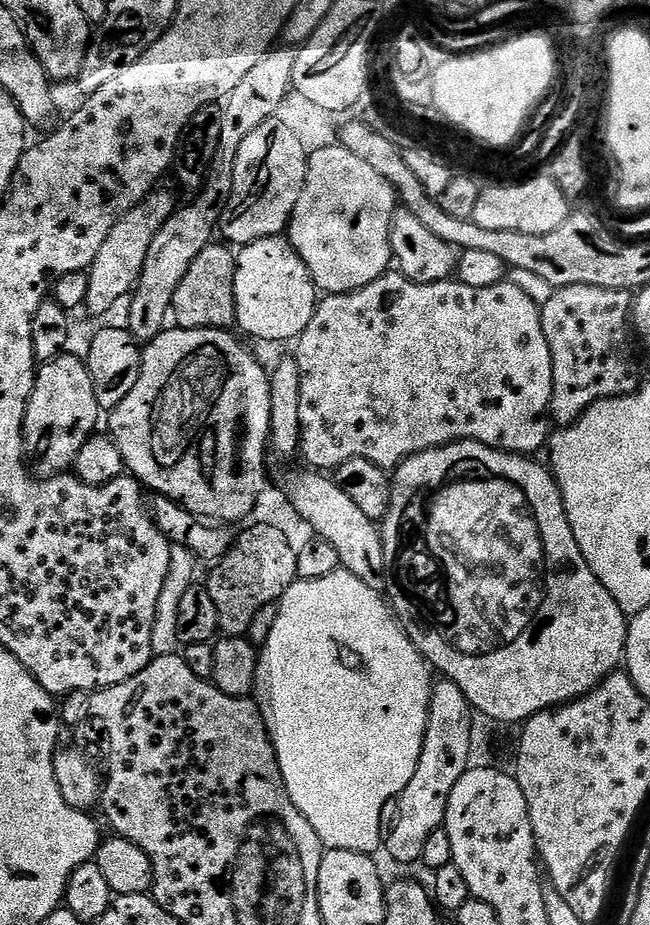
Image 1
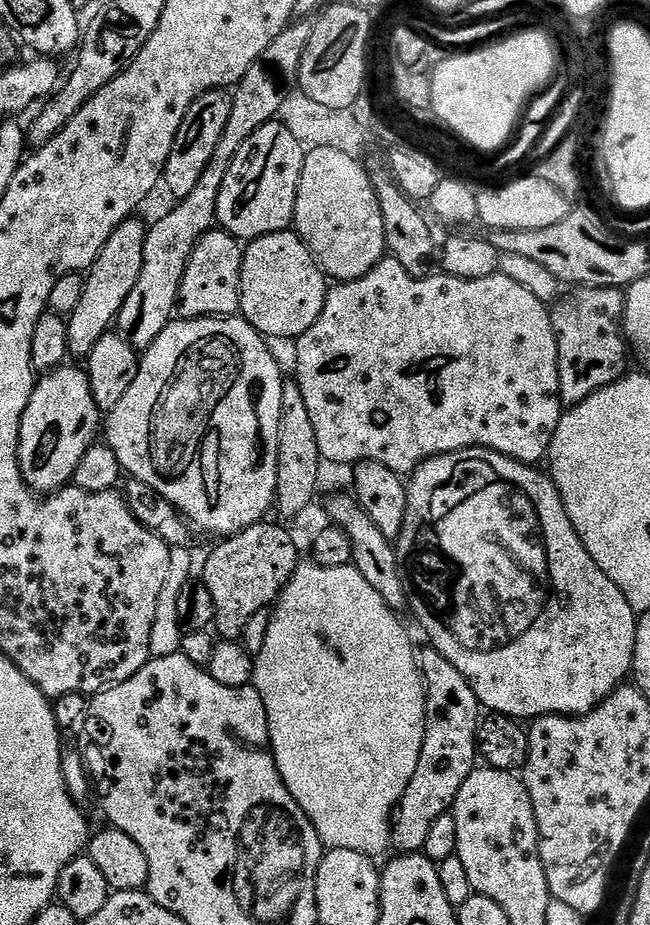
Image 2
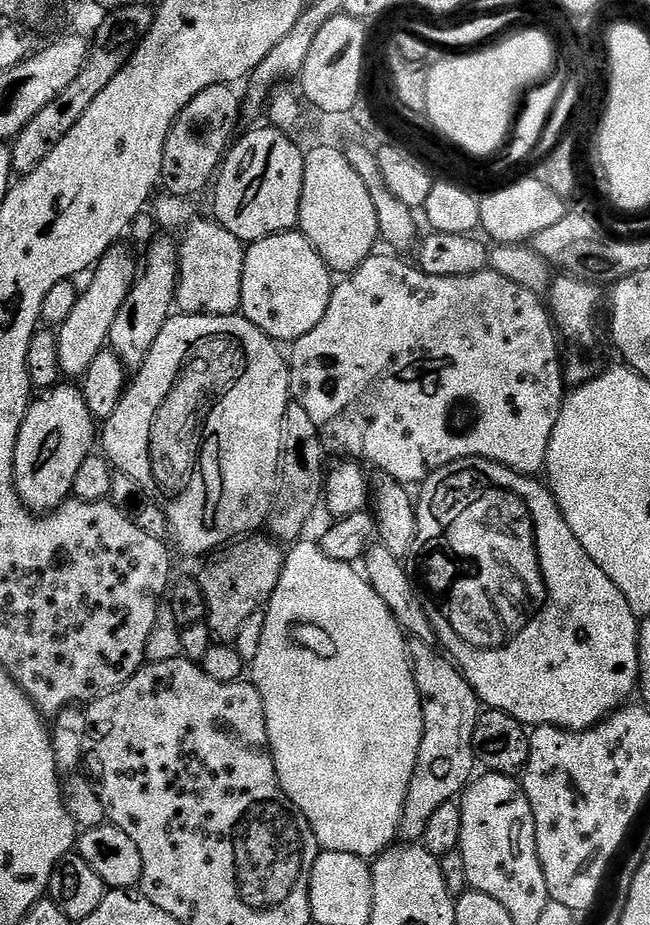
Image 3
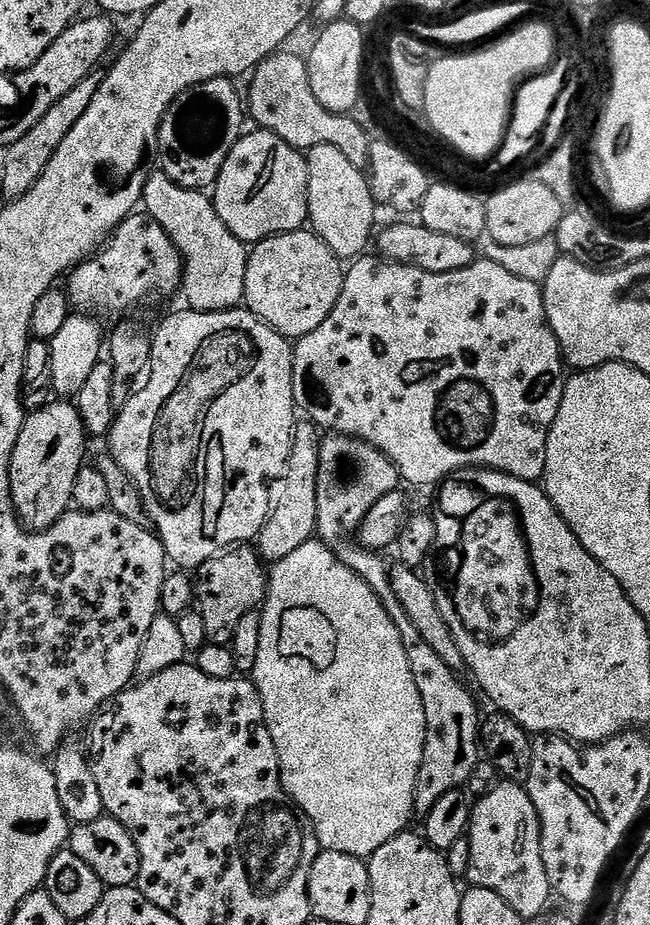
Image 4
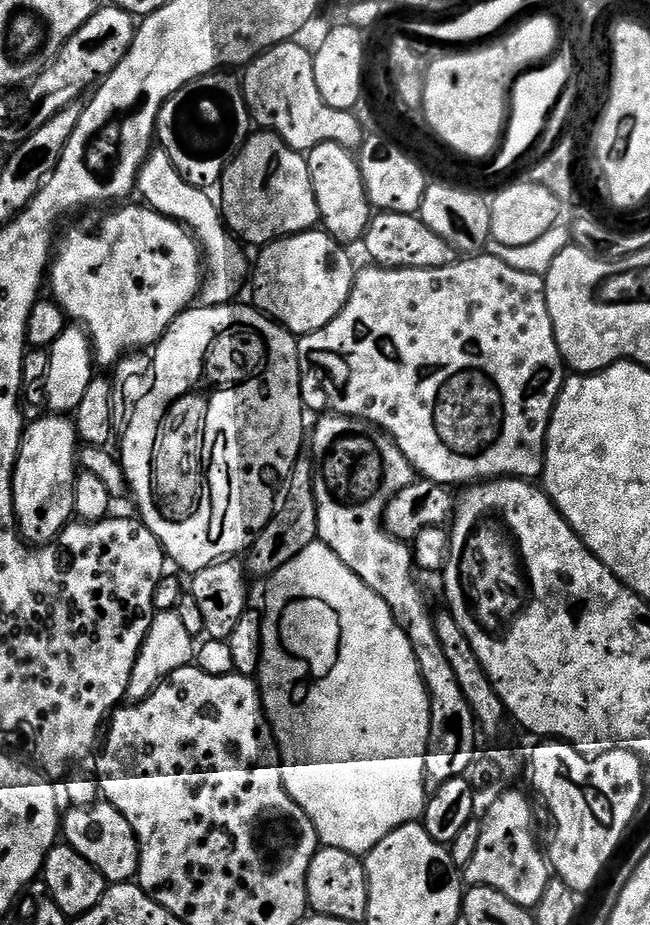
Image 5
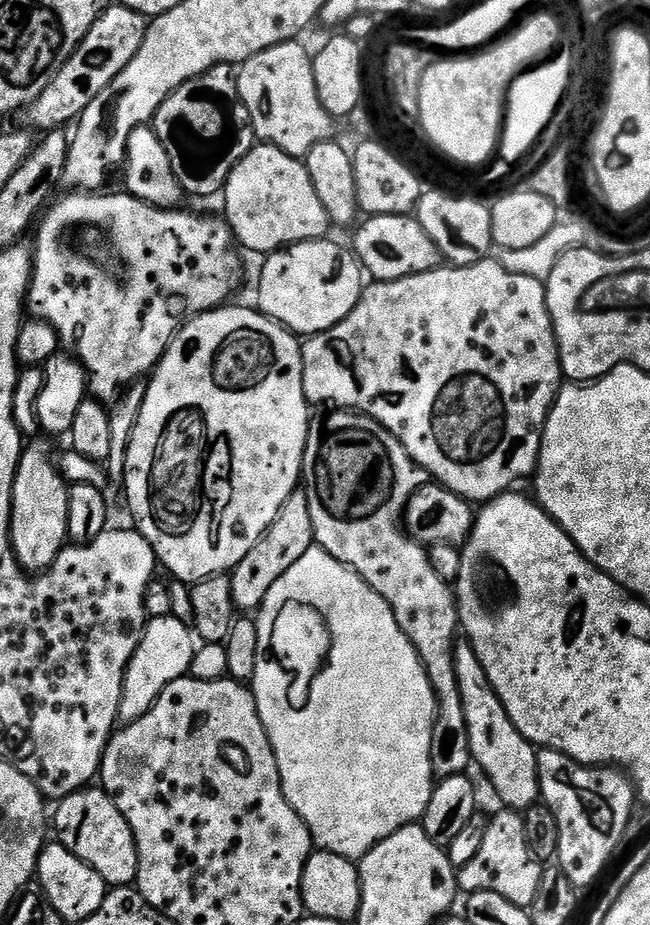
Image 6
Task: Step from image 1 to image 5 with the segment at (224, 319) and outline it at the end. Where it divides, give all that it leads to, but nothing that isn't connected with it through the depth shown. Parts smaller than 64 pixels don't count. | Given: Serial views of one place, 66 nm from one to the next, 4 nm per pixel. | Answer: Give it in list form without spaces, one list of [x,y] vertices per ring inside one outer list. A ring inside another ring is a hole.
[[[155,149],[148,159],[145,160],[143,167],[140,168],[139,178],[137,180],[137,193],[144,200],[143,203],[152,208],[156,213],[162,214],[164,217],[170,217],[184,225],[184,227],[192,233],[197,244],[200,247],[202,259],[205,266],[204,281],[201,284],[199,299],[205,307],[216,307],[233,303],[240,290],[240,283],[247,281],[250,274],[250,268],[246,266],[246,260],[240,250],[241,243],[230,233],[227,221],[223,217],[223,211],[217,204],[217,201],[205,189],[198,187],[190,187],[177,170],[174,169],[173,163],[163,149]]]

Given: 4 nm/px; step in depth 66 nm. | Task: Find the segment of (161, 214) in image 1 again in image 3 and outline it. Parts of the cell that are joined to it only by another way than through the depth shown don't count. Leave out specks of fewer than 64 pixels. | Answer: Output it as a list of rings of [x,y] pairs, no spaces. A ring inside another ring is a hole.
[[[113,246],[96,263],[88,289],[85,287],[81,291],[74,311],[70,313],[70,318],[66,318],[66,322],[58,326],[56,332],[58,360],[60,371],[65,377],[84,377],[86,370],[90,370],[94,358],[98,358],[98,354],[108,348],[110,326],[114,326],[114,318],[118,318],[118,310],[122,310],[122,302],[126,302],[130,290],[136,285],[138,260],[135,260],[126,249],[120,247]]]

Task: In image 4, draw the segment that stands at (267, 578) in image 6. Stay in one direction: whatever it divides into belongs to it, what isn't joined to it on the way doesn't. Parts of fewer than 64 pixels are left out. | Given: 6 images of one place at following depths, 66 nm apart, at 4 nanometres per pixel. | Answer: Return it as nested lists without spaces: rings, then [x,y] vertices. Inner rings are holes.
[[[311,422],[297,423],[292,431],[292,449],[288,459],[288,468],[284,471],[284,496],[275,497],[271,505],[268,520],[258,537],[260,559],[269,565],[275,564],[286,554],[294,554],[298,546],[317,535],[316,515],[318,514],[318,462],[320,461],[321,429]]]

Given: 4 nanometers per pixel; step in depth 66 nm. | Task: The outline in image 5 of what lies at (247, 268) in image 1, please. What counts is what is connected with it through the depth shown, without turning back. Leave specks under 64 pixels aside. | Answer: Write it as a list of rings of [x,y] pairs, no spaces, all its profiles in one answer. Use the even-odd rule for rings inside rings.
[[[313,230],[299,232],[296,236],[284,236],[281,240],[273,240],[271,244],[263,245],[259,252],[256,268],[254,264],[254,271],[250,276],[253,300],[251,303],[257,312],[262,312],[268,319],[275,320],[293,336],[299,338],[322,330],[346,306],[358,268],[357,265],[352,265],[352,260],[348,257],[349,249],[327,232]]]

